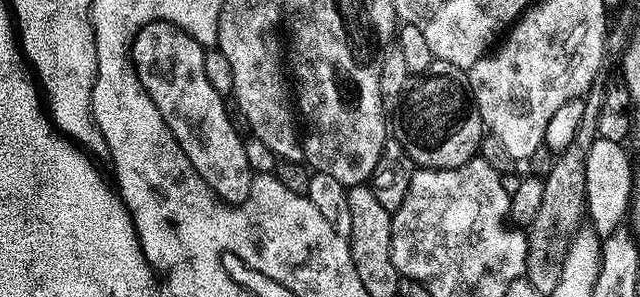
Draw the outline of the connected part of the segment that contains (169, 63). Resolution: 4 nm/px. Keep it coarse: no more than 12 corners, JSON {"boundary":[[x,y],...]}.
{"boundary":[[168,22],[134,35],[146,95],[223,202],[250,191],[243,135]]}

